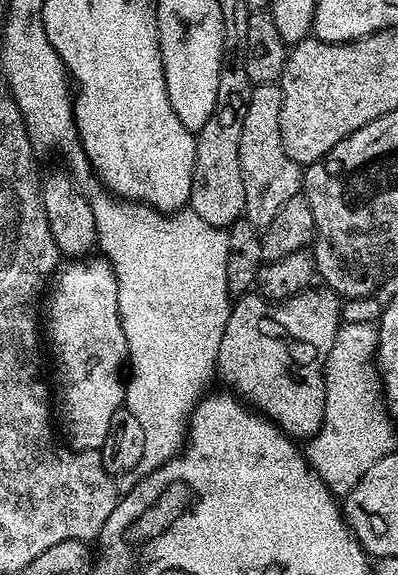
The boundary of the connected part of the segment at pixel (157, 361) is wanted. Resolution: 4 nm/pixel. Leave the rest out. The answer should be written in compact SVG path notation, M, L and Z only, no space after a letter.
M102 194L90 196L99 234L97 247L102 258L111 266L117 283L117 305L129 360L125 407L133 413L133 417L137 417L141 433L145 433L138 470L146 473L157 470L179 454L185 443L191 408L208 390L207 382L211 375L213 379L217 367L215 358L221 349L221 333L225 333L233 306L225 277L229 241L226 230L201 221L193 210L160 213L138 201L120 201L110 194Z

